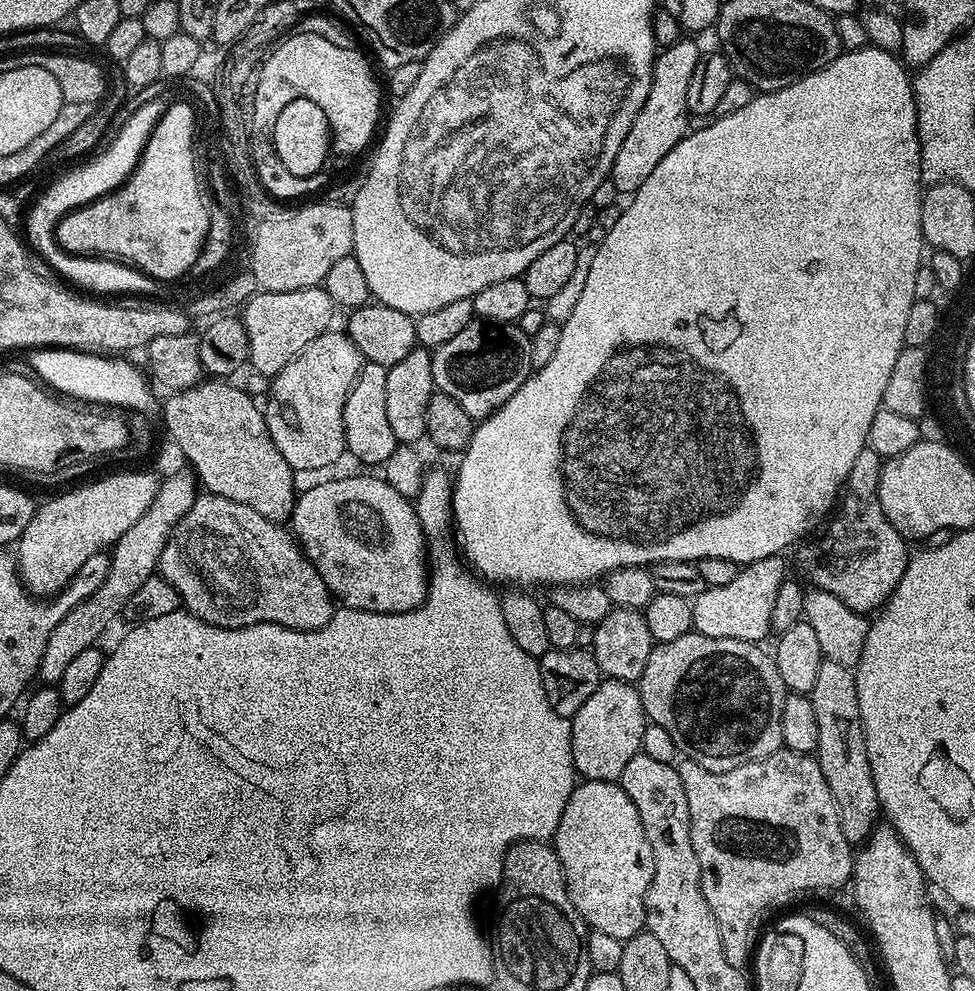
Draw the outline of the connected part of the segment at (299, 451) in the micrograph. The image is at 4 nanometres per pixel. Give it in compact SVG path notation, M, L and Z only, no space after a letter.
M343 331L323 332L306 350L302 350L276 376L271 377L272 389L268 392L268 404L263 405L264 421L270 430L274 446L286 458L286 462L297 473L316 472L319 468L328 468L341 455L345 455L344 446L344 407L352 384L360 372L362 357L354 342Z

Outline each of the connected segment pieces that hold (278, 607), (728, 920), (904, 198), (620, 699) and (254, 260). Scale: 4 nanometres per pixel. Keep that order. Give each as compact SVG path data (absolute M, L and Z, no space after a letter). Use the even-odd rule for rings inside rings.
M197 495L194 506L174 526L172 537L160 555L159 575L178 590L181 605L202 622L219 628L245 628L255 624L281 624L309 632L332 620L334 597L322 582L318 570L296 543L296 537L283 523L262 518L258 510L230 502L230 498Z
M781 747L780 751L770 754L765 760L746 762L746 766L734 766L734 770L711 772L706 766L698 766L698 762L684 758L675 765L678 778L682 778L682 790L686 794L686 806L690 810L690 838L694 842L694 854L698 854L700 867L700 889L710 902L710 910L714 910L714 922L718 922L718 934L722 934L722 954L726 954L726 962L741 970L749 967L754 956L754 949L761 935L760 919L764 912L776 908L779 904L788 904L799 898L803 892L824 892L827 888L840 888L852 879L853 845L848 843L846 834L842 834L842 822L838 818L838 806L834 806L834 794L830 794L830 786L826 786L826 778L822 778L820 763L815 755L806 752L792 752Z
M865 46L865 47L863 47L863 48L859 48L859 49L858 49L858 50L854 50L854 51L853 51L853 52L845 52L845 51L841 51L841 53L840 53L840 55L839 55L839 56L836 56L836 57L835 57L835 58L834 58L834 62L830 62L830 63L829 63L829 64L828 64L828 65L826 65L826 67L825 67L825 68L819 68L819 70L817 70L817 71L816 71L816 72L811 72L811 74L809 74L809 76L803 76L803 78L801 78L801 80L799 80L799 81L798 81L798 82L794 82L794 83L793 83L793 84L791 84L791 85L790 85L790 86L786 86L786 87L785 87L785 88L779 88L779 89L778 89L778 90L774 90L774 91L773 91L773 92L762 92L762 93L759 93L759 94L756 94L756 95L753 95L753 97L752 97L752 100L751 100L751 102L749 102L749 103L748 103L748 104L747 104L747 105L746 105L746 106L742 106L742 110L734 110L734 114L726 114L726 115L725 115L725 116L716 116L716 117L715 117L715 118L712 118L712 119L709 119L709 120L708 120L708 121L707 121L707 123L705 123L705 124L708 124L708 123L709 123L709 124L708 124L708 125L706 125L706 126L705 126L705 128L700 128L700 129L698 129L698 130L697 130L697 132L696 132L696 129L695 129L695 130L692 130L692 131L689 131L689 133L688 133L688 135L686 135L686 136L684 136L684 137L683 137L683 138L682 138L682 142L678 142L678 146L674 146L674 150L670 150L670 154L666 154L666 158L662 158L662 162L658 162L658 166L654 166L654 170L653 170L653 171L652 171L652 172L651 172L651 173L650 173L650 178L646 178L646 182L642 182L642 186L641 186L641 187L640 187L640 189L638 189L638 190L637 190L637 191L636 191L636 192L634 192L634 193L631 193L631 196L630 196L630 199L629 199L629 200L632 200L632 201L630 201L630 202L629 202L629 201L627 201L627 203L625 203L625 204L624 204L624 213L623 213L623 214L622 214L622 218L618 218L618 222L614 222L614 227L613 227L613 228L612 228L612 229L611 229L611 230L610 230L610 234L606 234L606 238L602 238L602 242L601 242L601 243L600 243L600 244L598 244L598 245L595 245L595 249L596 249L596 253L595 253L595 254L594 254L594 262L590 262L590 274L586 274L586 286L582 286L582 295L581 295L581 296L579 296L579 297L578 297L578 302L577 302L577 304L575 304L575 306L574 306L574 311L573 311L573 312L572 312L572 313L571 313L571 314L570 314L570 318L566 318L566 319L565 319L565 320L563 320L563 321L562 321L562 323L561 323L561 324L560 324L560 337L559 337L559 338L558 338L558 350L554 350L554 358L550 358L550 362L546 362L546 363L545 363L545 364L541 364L541 365L539 365L539 367L537 367L537 368L536 368L536 369L535 369L535 371L533 371L533 373L532 373L532 375L531 375L531 376L529 376L529 377L528 377L528 380L527 380L527 382L526 382L526 383L525 383L525 384L523 384L523 385L522 385L522 386L521 386L521 387L520 387L520 389L519 389L519 390L518 390L518 391L516 391L516 393L515 393L515 394L513 394L513 395L512 395L512 396L511 396L511 397L510 397L510 399L509 399L509 400L507 400L507 401L506 401L506 403L504 403L504 404L501 404L501 405L500 405L500 408L499 408L499 409L498 409L498 410L497 410L497 411L496 411L496 412L494 412L494 413L492 413L492 415L491 415L491 416L485 416L485 417L484 417L484 419L483 419L483 420L481 420L481 421L479 421L479 423L477 423L477 424L476 424L476 425L475 425L475 428L474 428L474 431L473 431L473 434L472 434L472 437L471 437L471 438L470 438L470 442L469 442L469 443L468 443L468 447L467 447L467 448L465 448L465 449L464 449L464 451L463 451L463 453L462 453L462 455L461 455L461 456L460 456L460 457L459 457L459 460L460 460L460 459L461 459L461 460L460 460L460 465L458 465L458 466L457 466L457 468L456 468L456 476L455 476L455 472L454 472L454 483L453 483L453 486L452 486L452 522L453 522L453 525L454 525L454 540L455 540L455 543L456 543L456 544L457 544L457 545L458 545L458 548L459 548L459 551L460 551L460 552L461 552L461 553L462 553L462 556L463 556L463 559L464 559L464 560L465 560L465 561L467 561L467 563L468 563L468 564L469 564L469 565L470 565L470 567L471 567L471 569L472 569L472 571L473 571L473 573L475 573L475 575L477 575L477 576L479 576L479 577L481 577L481 578L483 578L483 579L484 579L484 580L485 580L485 581L487 581L487 583L488 583L488 584L489 584L489 585L492 585L492 586L497 586L497 585L496 585L496 584L508 584L508 585L504 585L504 586L532 586L532 585L528 585L528 584L548 584L548 585L547 585L547 586L571 586L571 585L573 585L573 584L586 584L586 583L589 583L589 582L596 582L596 581L599 581L599 580L600 580L600 579L601 579L601 578L603 578L603 577L605 577L605 576L607 576L607 575L608 575L608 573L610 573L610 572L613 572L613 571L614 571L614 570L618 570L618 569L619 569L619 568L642 568L642 567L645 567L645 566L653 566L653 565L655 565L655 564L658 564L658 563L674 563L674 562L676 562L676 561L689 561L689 562L699 562L699 561L702 561L702 560L705 560L705 559L706 559L706 558L730 558L730 562L734 562L734 563L735 563L735 564L736 564L736 565L738 565L738 566L743 566L743 565L745 565L745 564L753 564L753 563L754 563L754 562L758 562L758 561L759 561L759 560L761 560L761 559L762 559L762 558L770 558L770 557L771 557L771 556L779 556L779 555L781 555L781 554L784 554L784 553L787 553L787 551L786 551L786 550L787 550L787 548L788 548L788 547L790 547L790 546L791 546L791 544L792 544L792 543L794 543L794 542L795 542L795 540L800 540L800 539L802 539L802 538L803 538L803 536L804 536L804 535L806 535L806 534L807 534L807 532L808 532L808 531L810 531L810 530L811 530L811 528L812 528L812 527L814 527L814 526L815 526L815 524L816 524L816 523L818 523L818 522L819 522L819 520L820 520L820 519L822 519L822 520L821 520L821 521L823 521L823 520L824 520L824 519L825 519L825 517L827 517L827 516L828 516L828 515L829 515L829 513L831 513L831 512L832 512L832 511L833 511L833 508L834 508L834 505L835 505L835 504L836 504L836 503L837 503L837 500L838 500L838 497L839 497L839 496L840 496L840 495L841 495L841 492L842 492L842 489L843 489L843 486L844 486L844 483L845 483L845 482L846 482L846 481L848 481L848 475L849 475L849 474L850 474L850 466L854 466L854 458L858 458L858 454L862 454L862 450L863 450L863 449L864 449L864 448L865 448L865 447L866 447L866 445L867 445L867 442L868 442L868 435L869 435L869 434L870 434L870 422L874 422L874 414L875 414L875 413L876 413L876 412L878 412L878 411L880 411L880 409L881 409L881 407L882 407L882 405L883 405L883 403L884 403L884 391L885 391L885 390L886 390L886 381L887 381L887 380L888 380L888 379L889 379L889 378L890 378L890 370L894 370L894 362L898 362L898 354L899 354L899 353L900 353L900 352L901 352L901 350L902 350L902 349L903 349L903 348L905 348L905 347L906 347L906 345L905 345L905 343L904 343L904 335L905 335L905 334L906 334L906 318L907 318L907 316L908 316L908 315L910 315L910 306L911 306L911 305L912 305L912 304L913 304L913 302L915 302L915 301L916 301L916 300L917 300L917 299L916 299L916 295L915 295L915 294L914 294L914 278L918 278L918 270L919 270L919 269L920 269L920 267L922 267L922 261L923 261L923 260L920 260L920 259L922 259L922 258L923 258L923 256L924 256L924 252L925 252L925 256L926 256L926 245L925 245L925 243L924 243L924 235L923 235L923 234L922 234L922 206L921 206L921 205L920 205L920 198L921 198L921 195L922 195L922 181L921 181L921 179L920 179L920 139L919 139L919 138L918 138L918 126L917 126L917 125L916 125L916 99L915 99L915 98L914 98L914 94L913 94L913 93L912 93L912 86L913 86L913 83L914 83L914 80L913 80L913 77L912 77L912 76L911 76L911 75L910 75L910 72L909 72L909 76L908 76L908 72L907 72L907 70L906 70L906 69L904 69L904 64L903 64L903 62L902 62L902 61L900 61L900 60L899 60L899 58L898 58L898 57L896 57L896 54L893 54L893 53L892 53L892 52L891 52L891 51L889 51L889 49L887 49L887 48L878 48L878 47L875 47L875 46Z
M601 679L598 690L571 717L572 764L584 780L619 781L626 762L640 751L646 723L639 687L627 680Z
M308 204L289 216L281 214L274 220L257 223L255 228L256 237L252 240L250 263L254 278L265 292L321 287L326 274L330 274L330 266L353 255L352 210L343 204Z

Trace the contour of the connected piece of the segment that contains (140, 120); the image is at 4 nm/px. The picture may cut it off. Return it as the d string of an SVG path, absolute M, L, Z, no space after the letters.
M160 96L139 107L137 112L120 126L119 132L115 133L116 141L101 156L93 155L91 157L93 160L89 164L84 162L76 166L75 175L70 175L68 179L63 180L63 183L56 184L55 188L52 188L51 192L40 200L35 215L32 215L32 237L27 239L27 243L40 244L39 255L42 259L50 267L57 268L65 276L63 277L65 281L73 280L68 282L75 285L77 289L87 290L92 294L108 294L104 292L148 292L154 287L151 276L144 275L143 272L127 263L117 262L112 258L93 258L91 255L77 256L71 252L65 252L63 248L48 248L48 233L56 235L56 226L64 216L60 213L60 208L66 209L67 212L72 211L68 204L74 205L75 208L82 208L99 196L106 196L109 192L116 191L131 176L133 168L140 161L140 155L144 152L144 144L152 134L152 127L160 121L168 106L169 101L164 96Z

